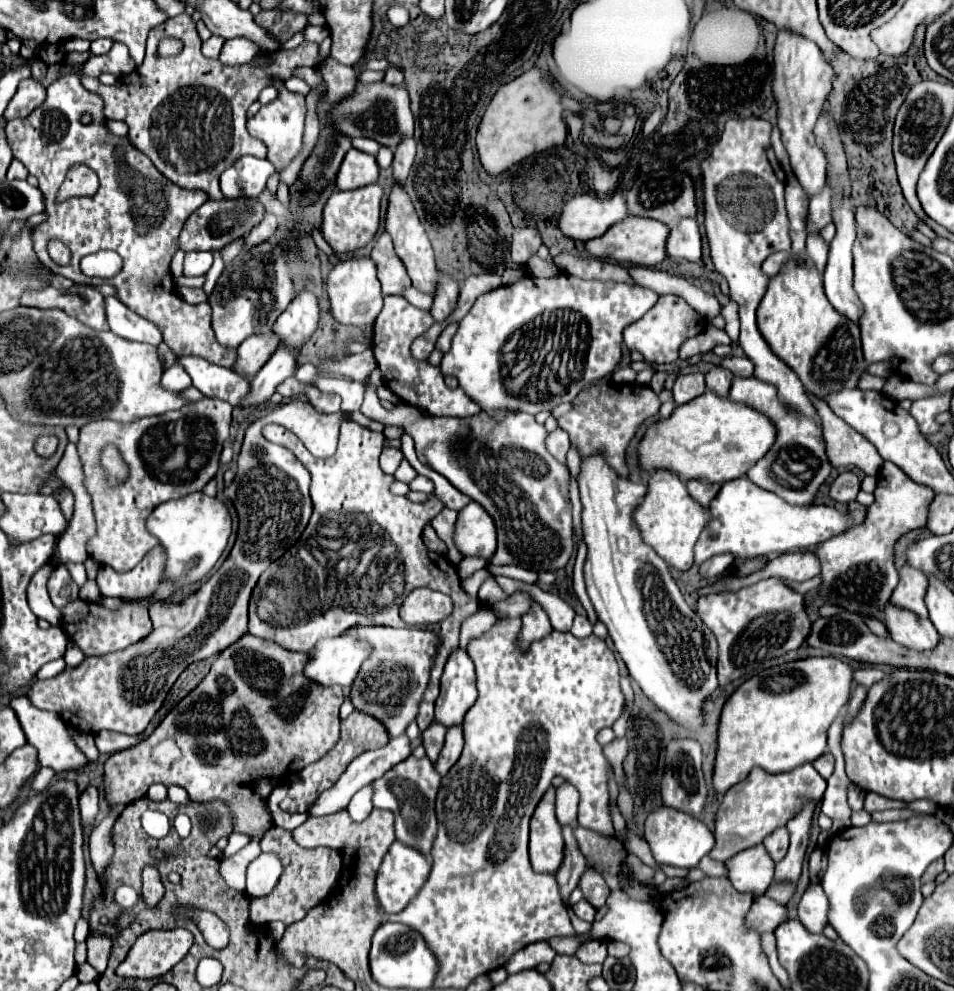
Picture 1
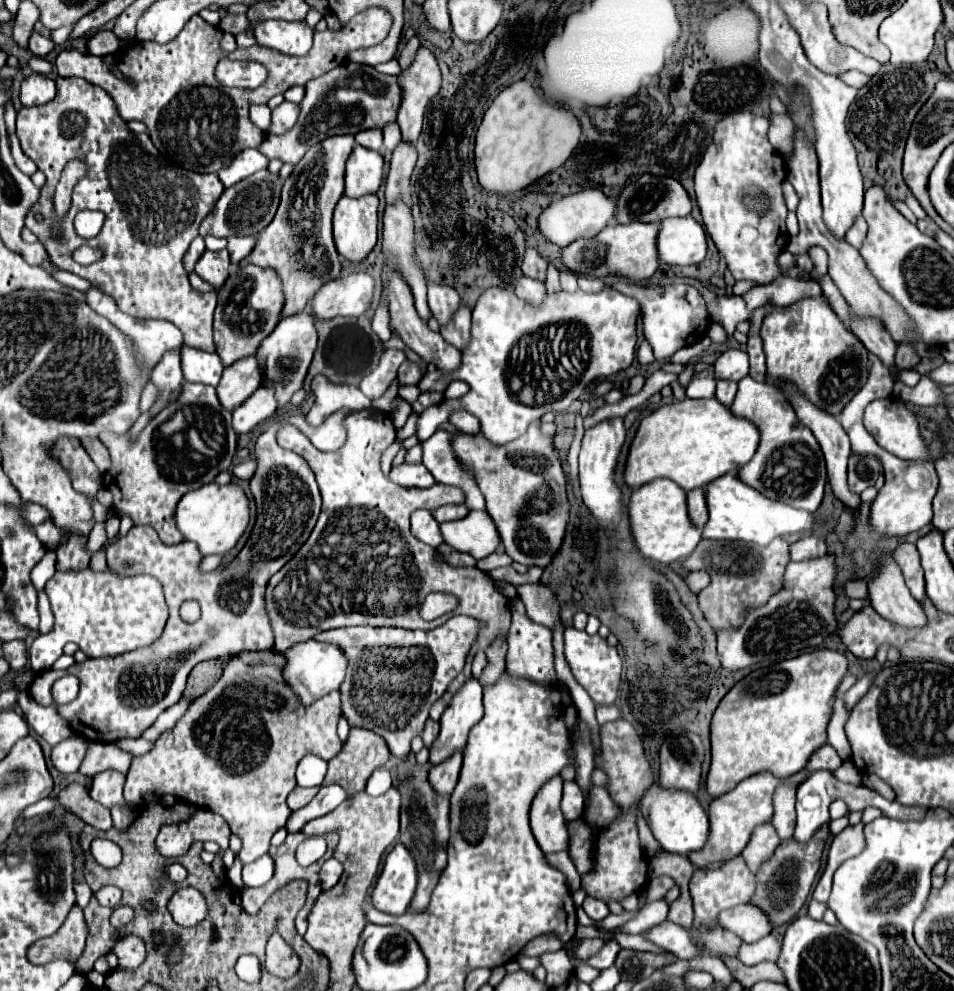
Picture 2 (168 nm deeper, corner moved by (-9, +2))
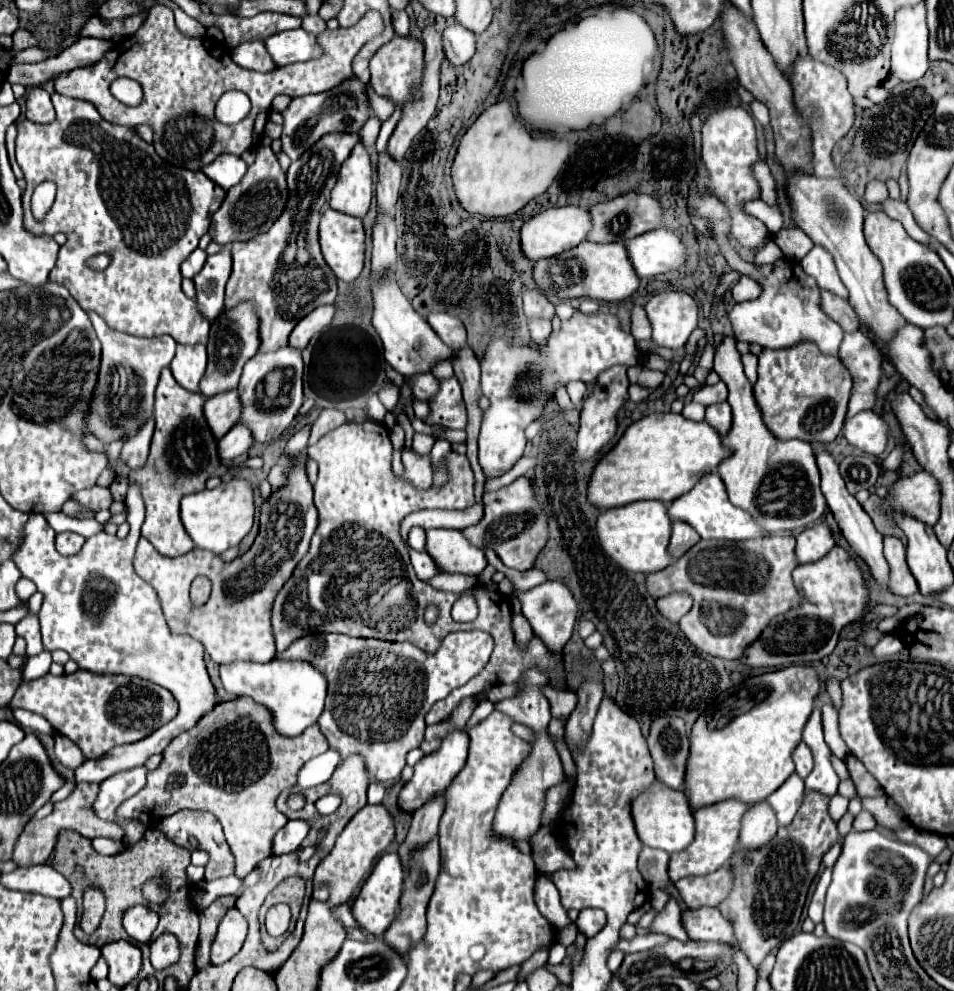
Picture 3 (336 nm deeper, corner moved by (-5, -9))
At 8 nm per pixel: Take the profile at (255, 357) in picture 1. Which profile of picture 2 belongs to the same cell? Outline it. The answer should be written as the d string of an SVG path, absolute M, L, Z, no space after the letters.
M246 357L244 361L236 361L224 369L222 379L216 387L218 399L226 411L234 411L240 403L244 403L256 389L260 387L260 369L256 365L256 357Z

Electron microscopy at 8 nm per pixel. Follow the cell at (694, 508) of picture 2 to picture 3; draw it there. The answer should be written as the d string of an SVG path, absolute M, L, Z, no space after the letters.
M674 522L672 524L672 538L670 538L670 554L674 558L680 558L684 552L688 552L696 542L700 540L700 534L690 526L690 524L684 524L684 522Z

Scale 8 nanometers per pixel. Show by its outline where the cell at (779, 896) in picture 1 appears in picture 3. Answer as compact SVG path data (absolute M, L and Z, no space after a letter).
M806 794L794 822L786 828L778 828L770 846L754 852L738 850L732 856L730 868L736 874L736 880L728 900L720 904L720 912L732 920L738 946L754 968L758 968L772 948L780 946L784 938L794 934L808 886L818 874L822 856L838 840L840 836L836 832L836 824L828 816L828 798L822 794Z

